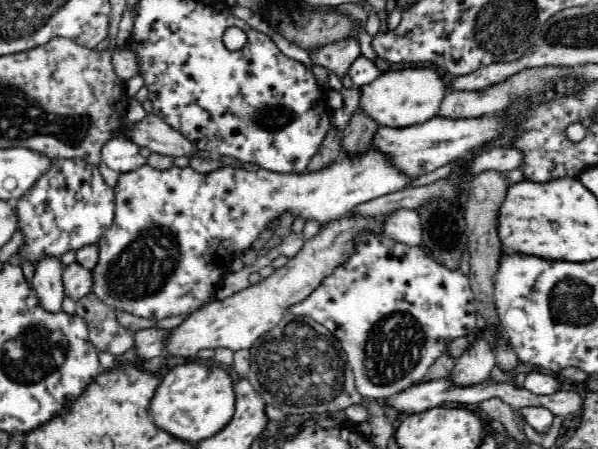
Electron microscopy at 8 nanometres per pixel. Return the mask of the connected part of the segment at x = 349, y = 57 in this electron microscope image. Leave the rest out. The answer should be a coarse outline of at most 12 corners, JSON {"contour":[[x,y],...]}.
{"contour":[[358,38],[325,44],[308,54],[339,79],[361,55]]}

